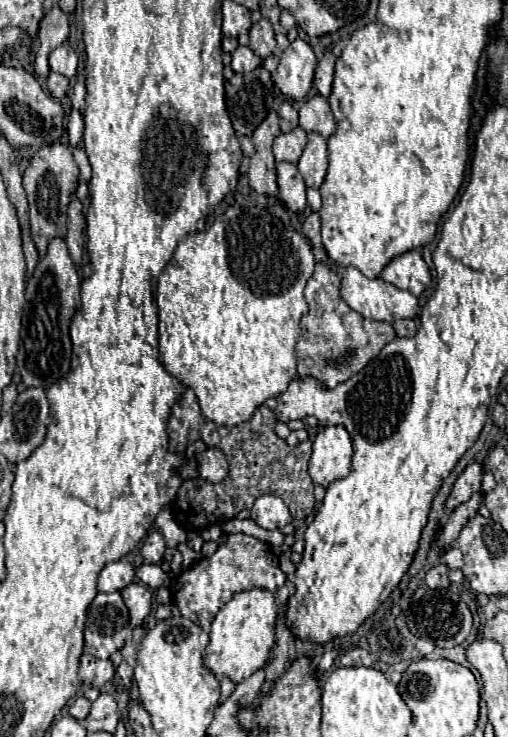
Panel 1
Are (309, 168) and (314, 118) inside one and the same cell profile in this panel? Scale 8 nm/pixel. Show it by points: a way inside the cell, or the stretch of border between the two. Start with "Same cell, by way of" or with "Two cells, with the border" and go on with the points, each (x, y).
Two cells, with the border (306, 132), (319, 133), (319, 135), (322, 135), (325, 139), (327, 139)

